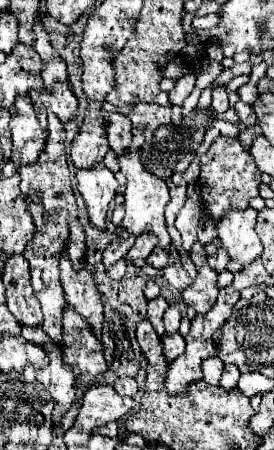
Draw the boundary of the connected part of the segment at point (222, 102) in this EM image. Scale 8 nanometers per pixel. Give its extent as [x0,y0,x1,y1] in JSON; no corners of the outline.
[212,87,228,113]

